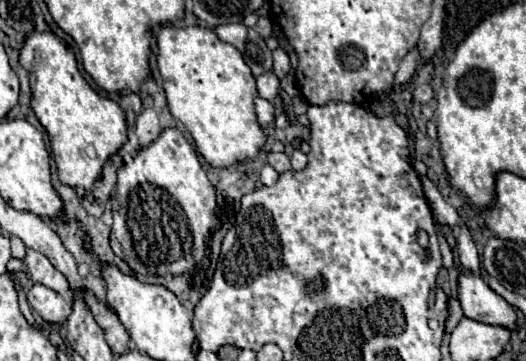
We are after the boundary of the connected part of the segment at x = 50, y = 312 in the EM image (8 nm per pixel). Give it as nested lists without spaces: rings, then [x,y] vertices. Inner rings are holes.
[[[34,284],[26,296],[28,296],[30,308],[34,312],[38,312],[42,316],[42,320],[46,320],[50,324],[64,324],[68,320],[68,316],[72,314],[72,306],[58,292],[50,290],[42,284]]]

